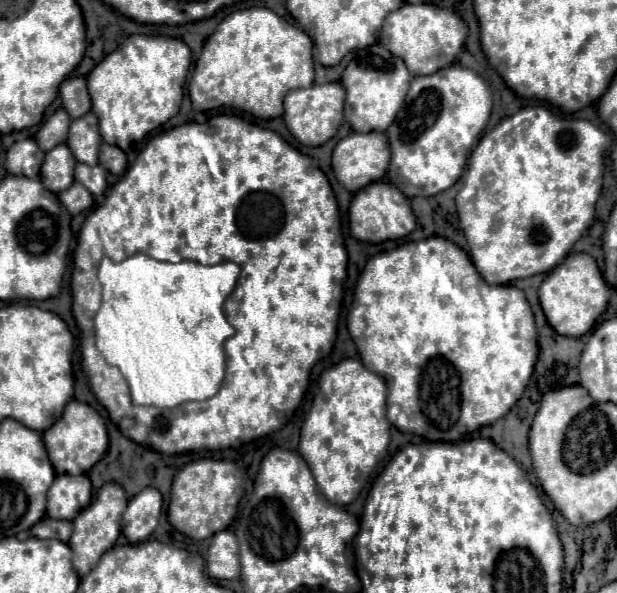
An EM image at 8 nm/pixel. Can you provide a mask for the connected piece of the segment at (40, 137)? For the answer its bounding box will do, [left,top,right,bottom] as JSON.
[36,109,70,151]

